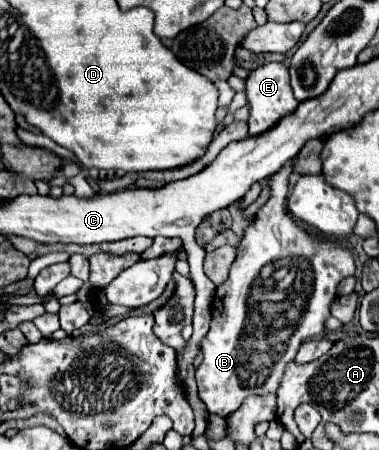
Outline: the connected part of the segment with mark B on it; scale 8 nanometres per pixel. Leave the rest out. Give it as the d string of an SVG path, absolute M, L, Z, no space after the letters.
M291 161L279 169L271 179L271 197L257 211L253 225L245 229L239 245L239 255L223 285L217 287L211 307L211 329L201 341L201 363L195 369L199 397L209 413L227 417L251 395L275 393L281 385L285 367L297 355L303 341L325 333L325 321L331 317L331 303L337 299L337 285L341 279L355 273L353 253L337 243L317 241L307 231L299 229L285 207L287 177L291 175Z

